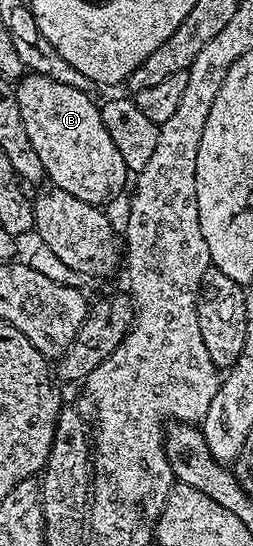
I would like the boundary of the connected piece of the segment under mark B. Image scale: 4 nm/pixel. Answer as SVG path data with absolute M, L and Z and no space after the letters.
M26 73L16 87L27 140L43 160L46 179L56 189L71 192L71 196L92 206L104 207L105 202L119 197L131 175L107 128L103 128L98 103L93 103L86 91L38 74Z

